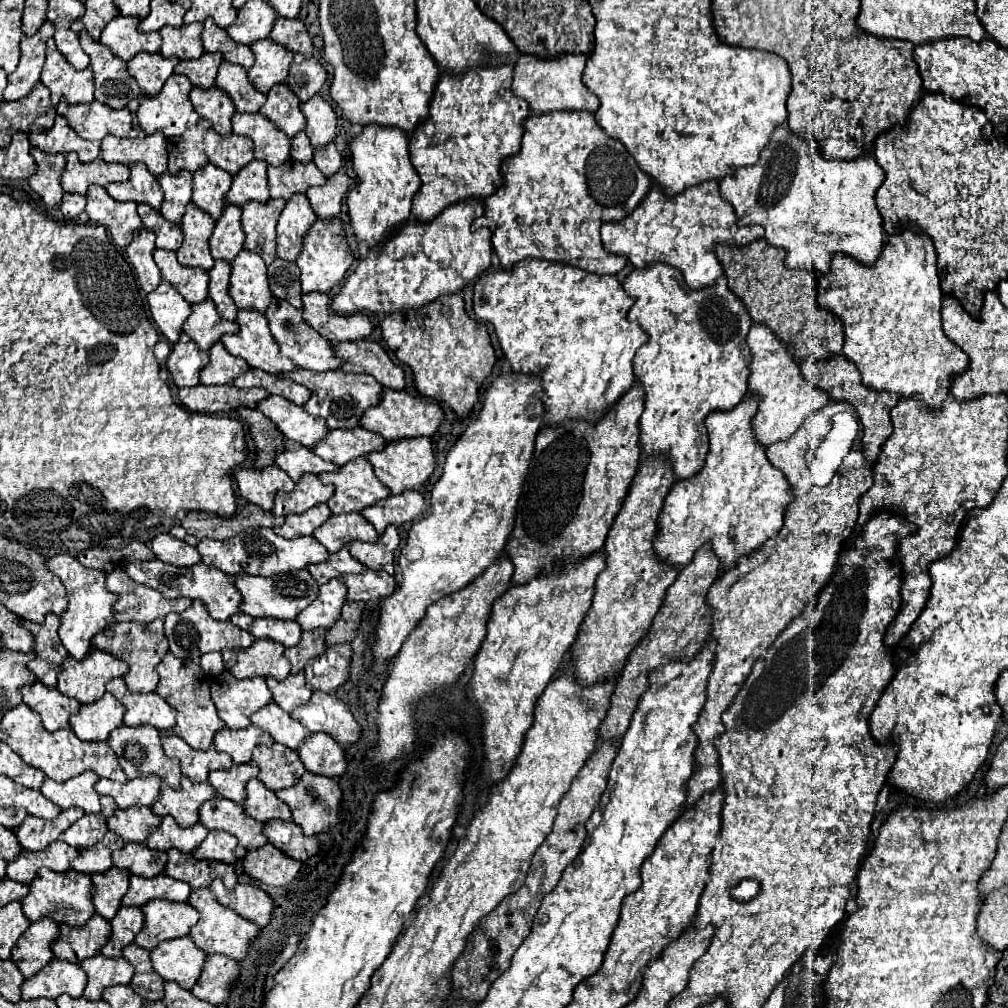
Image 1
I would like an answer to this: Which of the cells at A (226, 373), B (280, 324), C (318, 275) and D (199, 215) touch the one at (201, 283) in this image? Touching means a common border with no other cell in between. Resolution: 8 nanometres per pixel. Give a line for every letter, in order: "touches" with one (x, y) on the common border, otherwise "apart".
A: apart
B: apart
C: apart
D: touches (188, 265)

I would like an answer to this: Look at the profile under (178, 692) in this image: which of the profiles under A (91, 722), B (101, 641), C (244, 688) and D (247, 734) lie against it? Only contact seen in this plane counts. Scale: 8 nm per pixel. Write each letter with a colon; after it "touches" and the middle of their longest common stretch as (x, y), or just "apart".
A: apart
B: touches (157, 670)
C: touches (214, 703)
D: touches (214, 735)

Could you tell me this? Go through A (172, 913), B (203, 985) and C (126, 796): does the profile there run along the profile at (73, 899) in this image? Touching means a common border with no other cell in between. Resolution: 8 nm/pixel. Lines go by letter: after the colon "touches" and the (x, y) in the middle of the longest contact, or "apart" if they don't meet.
A: apart
B: apart
C: apart

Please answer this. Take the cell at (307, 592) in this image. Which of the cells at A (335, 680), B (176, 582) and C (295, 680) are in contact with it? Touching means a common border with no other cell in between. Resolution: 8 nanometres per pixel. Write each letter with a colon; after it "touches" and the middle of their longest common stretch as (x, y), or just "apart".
A: apart
B: touches (237, 591)
C: apart

